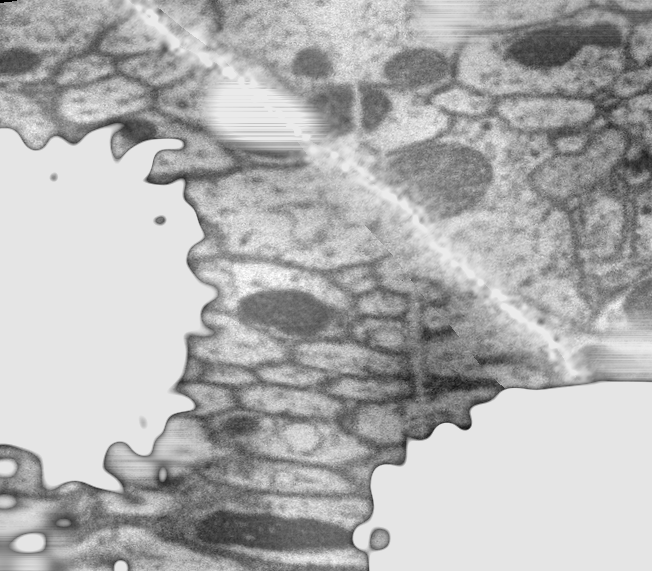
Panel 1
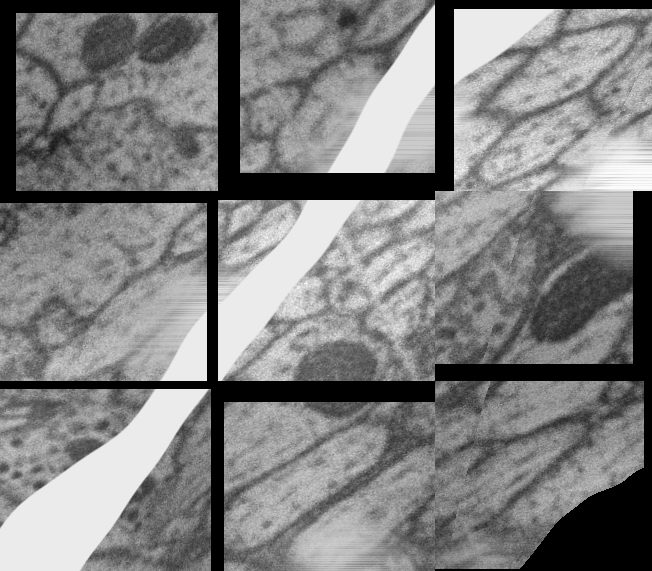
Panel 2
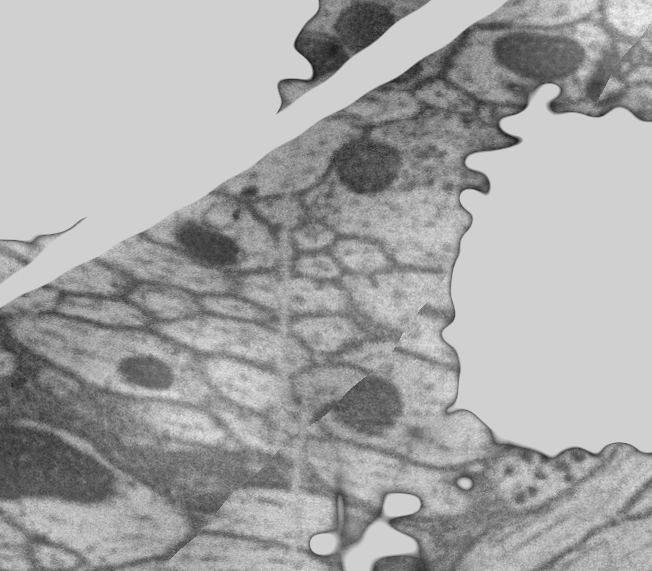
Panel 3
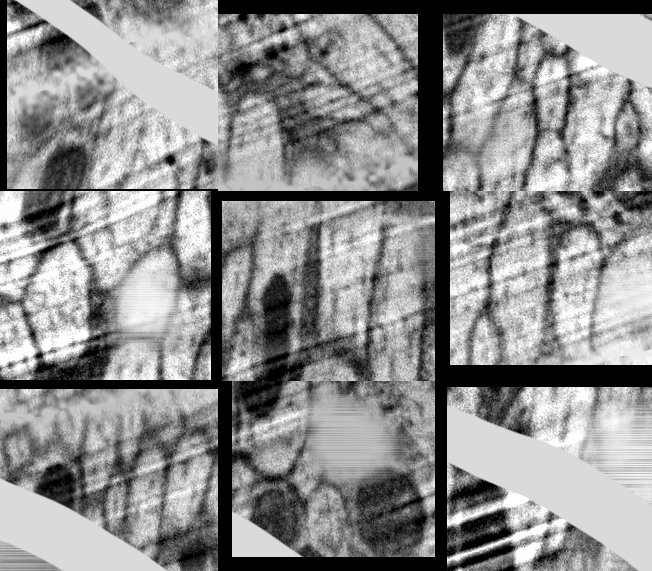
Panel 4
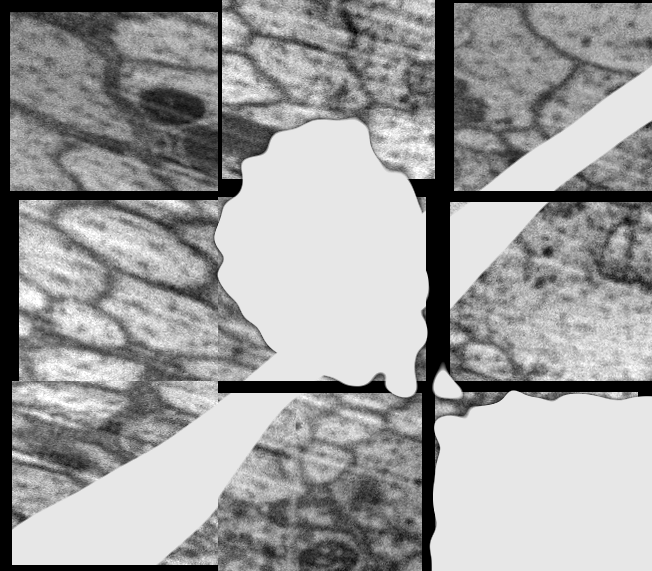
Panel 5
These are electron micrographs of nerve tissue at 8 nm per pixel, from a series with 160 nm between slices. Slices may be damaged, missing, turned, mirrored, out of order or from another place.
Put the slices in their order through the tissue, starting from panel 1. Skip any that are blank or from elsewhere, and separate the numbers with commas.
1, 4, 3, 2, 5

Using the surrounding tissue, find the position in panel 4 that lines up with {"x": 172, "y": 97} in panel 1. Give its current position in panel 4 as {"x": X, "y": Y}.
{"x": 9, "y": 309}

